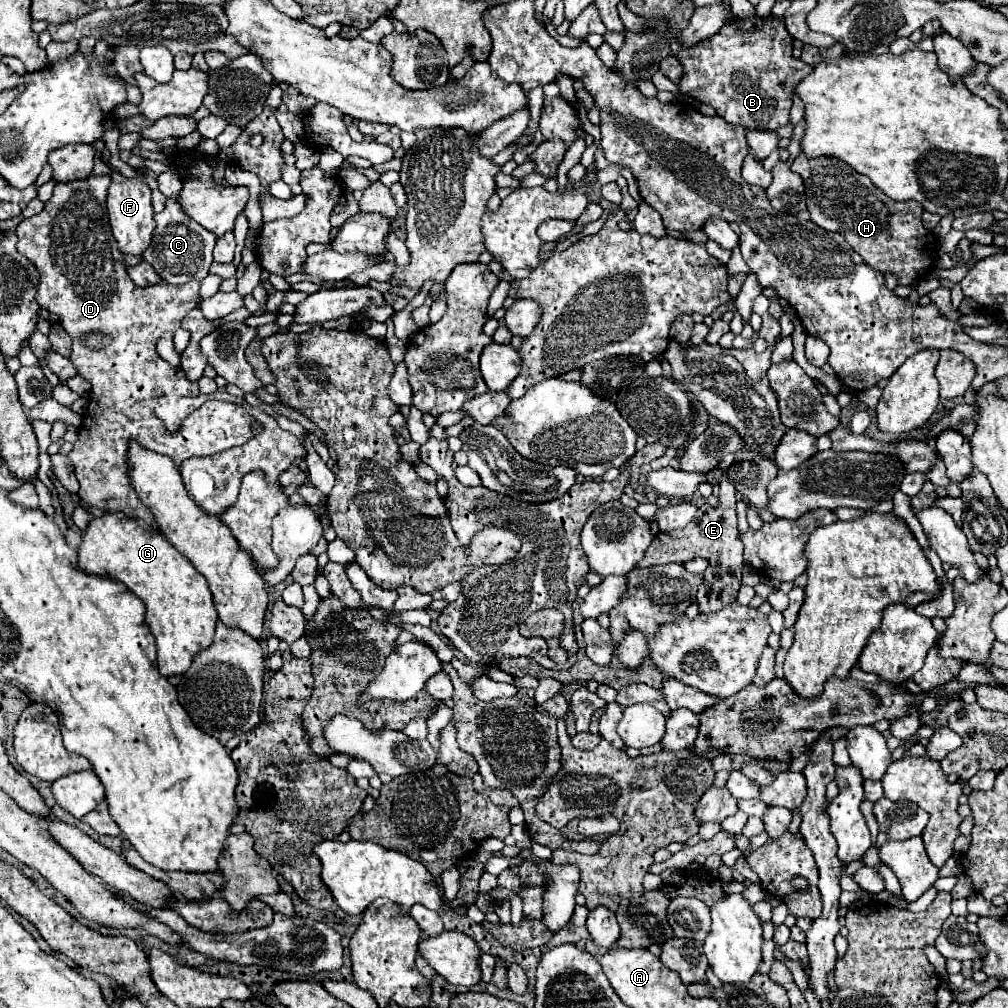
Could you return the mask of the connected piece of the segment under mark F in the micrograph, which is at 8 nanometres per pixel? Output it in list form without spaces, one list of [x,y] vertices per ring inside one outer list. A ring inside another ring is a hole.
[[[139,171],[137,177],[125,179],[121,183],[111,183],[109,193],[107,193],[107,213],[109,213],[109,223],[113,237],[117,239],[117,245],[121,253],[131,253],[131,255],[141,255],[151,241],[155,221],[153,221],[153,207],[151,207],[151,189],[145,183],[145,171]]]

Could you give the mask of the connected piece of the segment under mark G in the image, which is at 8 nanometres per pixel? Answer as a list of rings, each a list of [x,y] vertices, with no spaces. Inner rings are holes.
[[[105,513],[103,517],[95,517],[89,521],[77,553],[79,553],[79,567],[85,573],[103,575],[103,577],[121,581],[145,603],[145,623],[157,641],[157,669],[163,677],[185,673],[185,669],[189,669],[191,665],[191,659],[201,649],[211,645],[215,623],[217,623],[217,611],[215,611],[207,581],[185,559],[185,555],[181,555],[163,535],[159,535],[159,531],[151,529],[149,525],[139,527],[139,521],[133,517],[127,517],[125,513]]]

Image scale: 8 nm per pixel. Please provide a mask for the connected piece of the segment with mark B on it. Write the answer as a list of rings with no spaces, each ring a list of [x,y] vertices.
[[[619,3],[619,17],[625,25],[625,31],[631,33],[647,33],[657,31],[665,37],[671,47],[671,53],[683,67],[683,77],[677,87],[683,95],[689,95],[705,105],[711,105],[719,117],[727,123],[755,127],[765,131],[775,131],[789,123],[789,109],[793,105],[793,89],[795,77],[801,81],[811,73],[811,65],[795,59],[791,55],[793,39],[787,33],[783,19],[779,17],[747,17],[747,19],[731,19],[725,23],[719,33],[709,39],[699,41],[697,45],[683,45],[669,27],[665,17],[661,19],[645,19],[629,13],[625,3]]]

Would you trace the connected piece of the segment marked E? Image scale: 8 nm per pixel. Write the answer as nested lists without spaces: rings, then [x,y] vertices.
[[[723,475],[721,483],[721,497],[719,505],[701,505],[693,517],[693,521],[685,529],[677,529],[673,533],[657,533],[651,547],[647,549],[643,563],[639,567],[651,567],[659,563],[685,563],[687,559],[703,557],[709,561],[707,571],[703,573],[703,583],[697,591],[697,603],[701,613],[717,611],[731,601],[735,601],[737,591],[741,587],[741,573],[743,573],[743,545],[737,531],[737,517],[735,517],[735,487]]]

